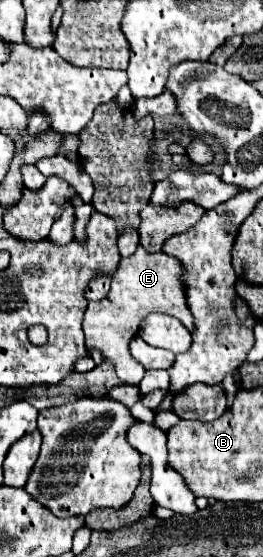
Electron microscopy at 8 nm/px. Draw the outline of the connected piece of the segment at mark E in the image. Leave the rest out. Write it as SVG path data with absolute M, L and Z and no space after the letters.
M138 245L134 255L118 261L110 293L102 301L88 303L88 309L82 321L86 347L88 349L94 347L104 355L104 359L114 361L118 377L130 385L138 385L144 377L144 367L130 355L128 345L136 335L140 321L146 315L160 311L182 321L186 329L190 329L192 325L192 317L190 317L190 311L186 309L186 301L182 301L178 273L182 273L178 269L178 261L174 261L172 257L166 257L164 253L150 253L142 245Z

